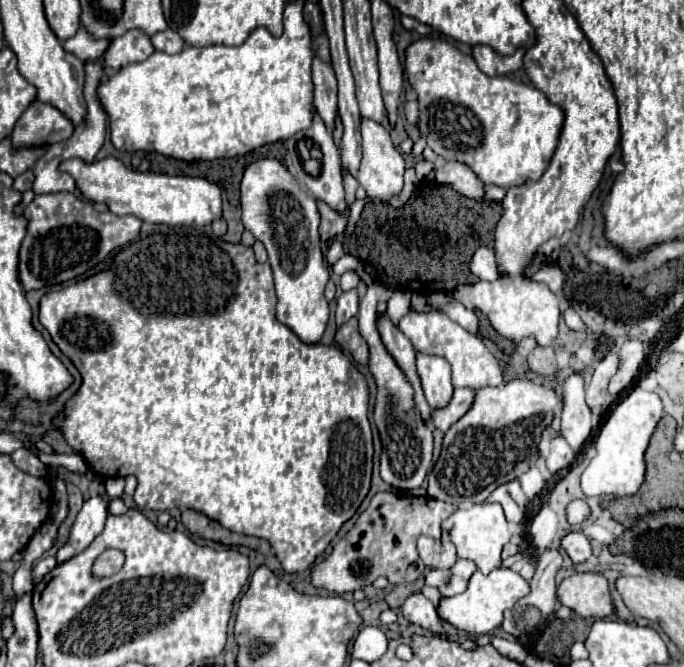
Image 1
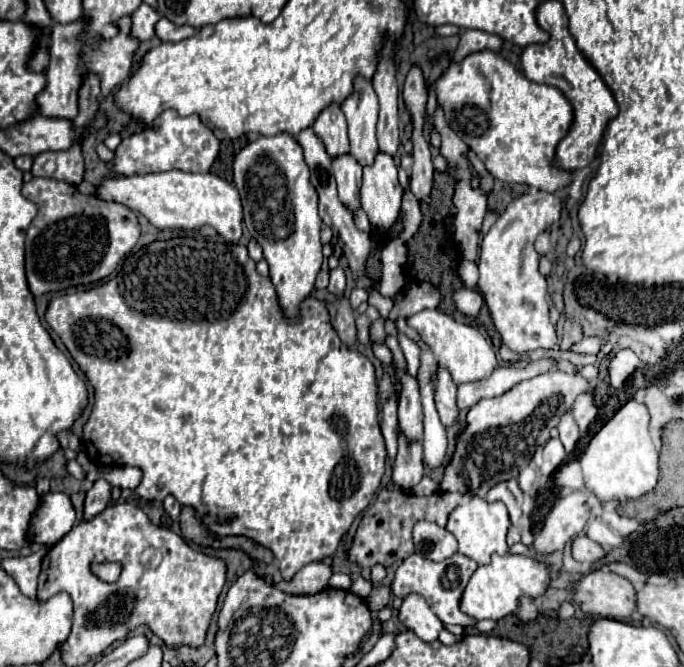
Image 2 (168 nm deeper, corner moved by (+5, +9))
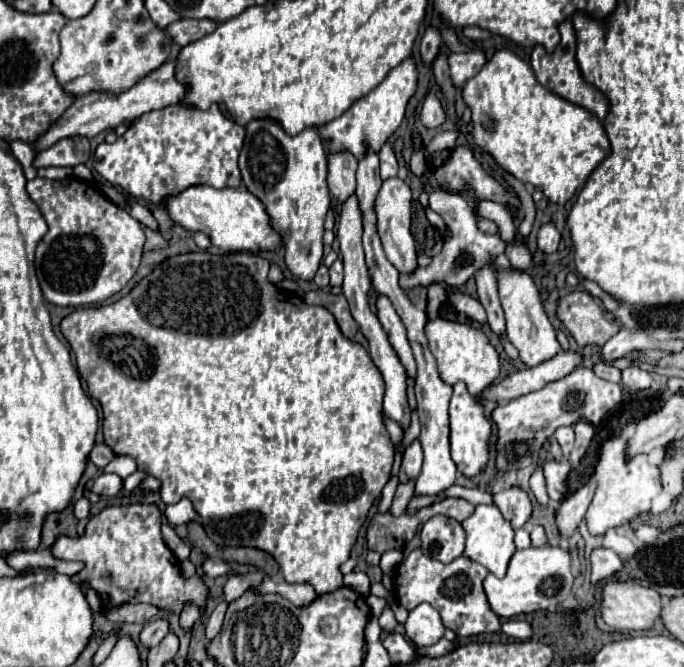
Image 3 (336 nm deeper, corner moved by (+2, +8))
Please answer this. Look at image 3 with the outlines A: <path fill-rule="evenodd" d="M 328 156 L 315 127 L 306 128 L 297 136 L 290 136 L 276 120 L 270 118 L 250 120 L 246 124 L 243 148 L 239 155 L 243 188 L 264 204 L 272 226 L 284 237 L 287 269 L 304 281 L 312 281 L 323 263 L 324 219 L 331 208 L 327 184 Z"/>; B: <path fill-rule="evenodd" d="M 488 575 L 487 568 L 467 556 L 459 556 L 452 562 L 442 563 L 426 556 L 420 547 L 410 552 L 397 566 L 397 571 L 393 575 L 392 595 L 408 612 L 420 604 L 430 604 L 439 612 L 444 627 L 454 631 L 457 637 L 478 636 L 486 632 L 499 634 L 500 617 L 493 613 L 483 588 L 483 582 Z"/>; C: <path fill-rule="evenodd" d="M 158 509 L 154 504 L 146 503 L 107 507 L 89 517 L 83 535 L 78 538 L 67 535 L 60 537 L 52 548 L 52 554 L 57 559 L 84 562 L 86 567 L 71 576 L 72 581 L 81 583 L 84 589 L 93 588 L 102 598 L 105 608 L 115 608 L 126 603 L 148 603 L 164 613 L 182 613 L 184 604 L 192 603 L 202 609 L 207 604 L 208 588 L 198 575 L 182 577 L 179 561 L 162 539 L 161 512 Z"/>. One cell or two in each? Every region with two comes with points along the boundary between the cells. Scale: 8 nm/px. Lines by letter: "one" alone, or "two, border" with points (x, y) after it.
A: one
B: one
C: one

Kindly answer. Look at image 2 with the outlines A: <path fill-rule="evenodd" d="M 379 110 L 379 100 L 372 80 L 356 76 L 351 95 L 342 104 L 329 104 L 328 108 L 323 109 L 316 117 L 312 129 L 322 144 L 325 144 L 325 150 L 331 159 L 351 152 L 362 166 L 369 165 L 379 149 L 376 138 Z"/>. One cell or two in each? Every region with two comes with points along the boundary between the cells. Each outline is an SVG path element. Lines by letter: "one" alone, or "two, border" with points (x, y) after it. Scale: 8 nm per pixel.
A: two, border (341, 104), (340, 108), (344, 114), (347, 126), (350, 151)

